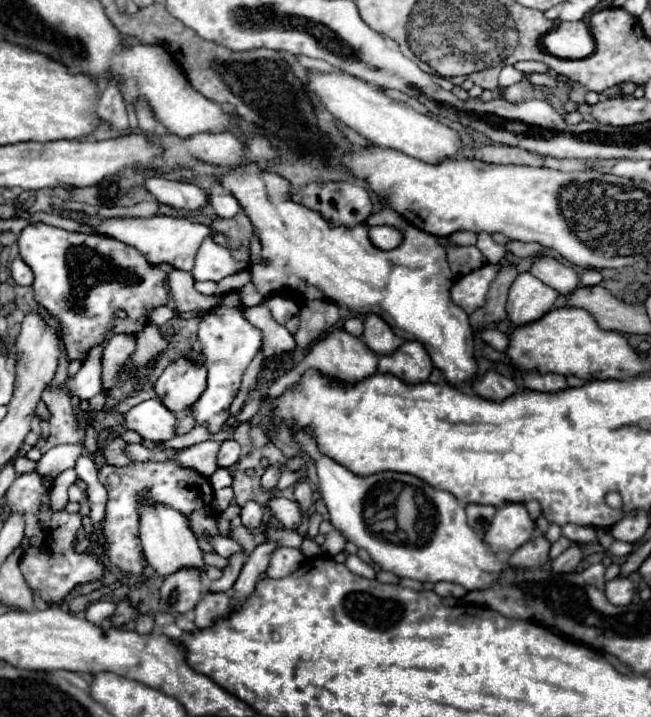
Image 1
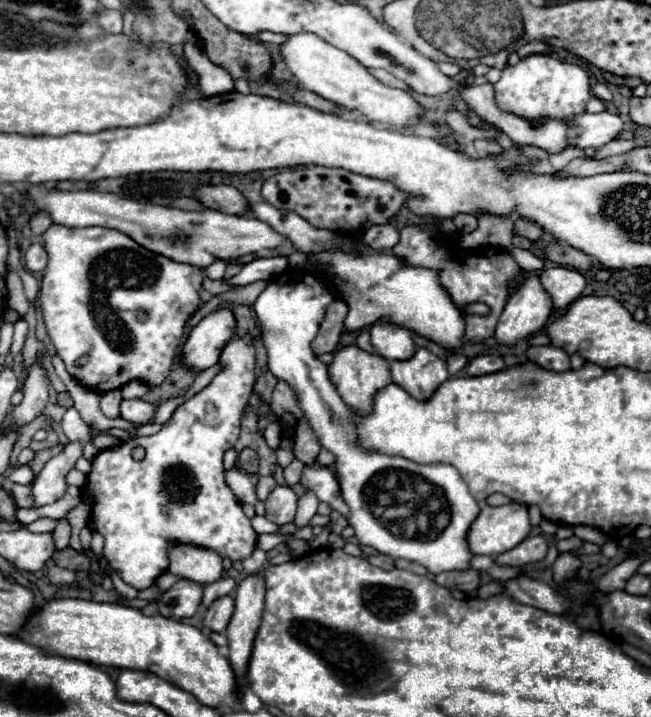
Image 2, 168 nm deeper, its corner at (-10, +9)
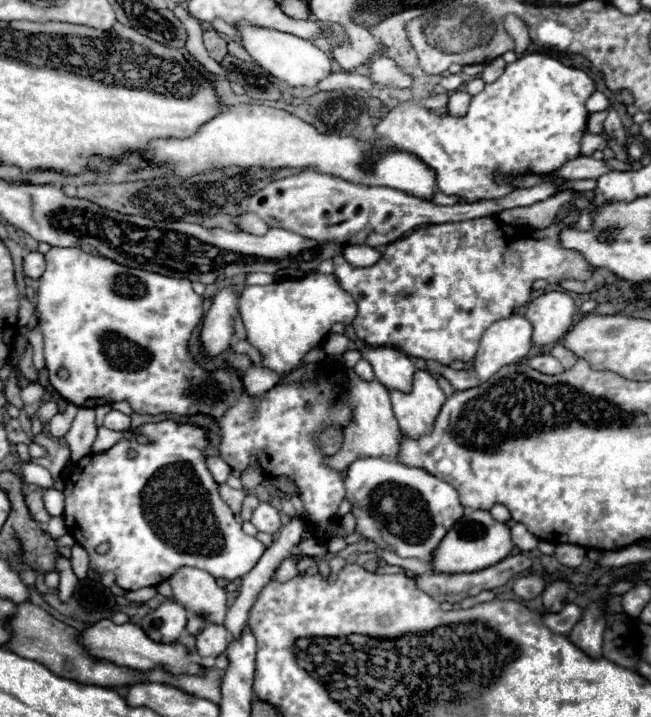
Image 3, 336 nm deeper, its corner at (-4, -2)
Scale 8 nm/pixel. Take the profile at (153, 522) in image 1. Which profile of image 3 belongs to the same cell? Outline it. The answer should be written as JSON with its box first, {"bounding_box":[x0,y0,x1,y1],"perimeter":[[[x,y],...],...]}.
{"bounding_box":[168,567,226,623],"perimeter":[[[180,567],[168,579],[174,599],[194,613],[206,613],[208,621],[222,623],[226,617],[226,591],[216,585],[216,579],[196,567]]]}

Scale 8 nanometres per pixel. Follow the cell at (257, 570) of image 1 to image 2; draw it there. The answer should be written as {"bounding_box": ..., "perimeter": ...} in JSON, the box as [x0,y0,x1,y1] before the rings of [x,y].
{"bounding_box":[226,576,264,680],"perimeter":[[[246,576],[236,590],[236,610],[226,628],[228,648],[230,648],[230,664],[234,668],[236,680],[244,680],[248,672],[248,662],[254,646],[254,638],[258,634],[262,622],[264,608],[264,576]]]}

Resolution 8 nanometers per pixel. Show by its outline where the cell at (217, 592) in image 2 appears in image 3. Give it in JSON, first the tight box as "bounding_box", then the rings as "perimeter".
{"bounding_box":[186,615,208,635],"perimeter":[[[190,615],[186,629],[188,629],[188,633],[196,635],[196,633],[200,633],[200,631],[206,627],[206,623],[208,623],[208,621],[206,621],[204,615]]]}

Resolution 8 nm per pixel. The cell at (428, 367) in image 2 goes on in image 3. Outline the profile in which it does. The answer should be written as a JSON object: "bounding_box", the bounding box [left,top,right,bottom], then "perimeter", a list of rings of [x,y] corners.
{"bounding_box":[390,369,446,437],"perimeter":[[[426,369],[414,373],[412,389],[408,393],[390,391],[392,407],[400,431],[408,437],[420,437],[432,431],[432,423],[446,399],[434,375]]]}

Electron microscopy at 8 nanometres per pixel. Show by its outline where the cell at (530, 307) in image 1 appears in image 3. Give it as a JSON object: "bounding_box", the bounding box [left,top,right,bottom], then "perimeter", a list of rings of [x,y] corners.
{"bounding_box":[474,313,532,381],"perimeter":[[[514,313],[492,323],[480,339],[480,347],[474,359],[476,375],[480,375],[480,381],[486,381],[500,367],[524,359],[530,347],[532,323],[524,315]]]}

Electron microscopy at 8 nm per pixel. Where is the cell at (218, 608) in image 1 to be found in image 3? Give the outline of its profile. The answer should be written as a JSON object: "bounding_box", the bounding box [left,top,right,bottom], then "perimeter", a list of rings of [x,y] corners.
{"bounding_box":[196,623,232,657],"perimeter":[[[208,623],[204,631],[196,637],[196,653],[200,657],[216,657],[226,651],[228,643],[232,641],[232,633],[218,623]]]}

